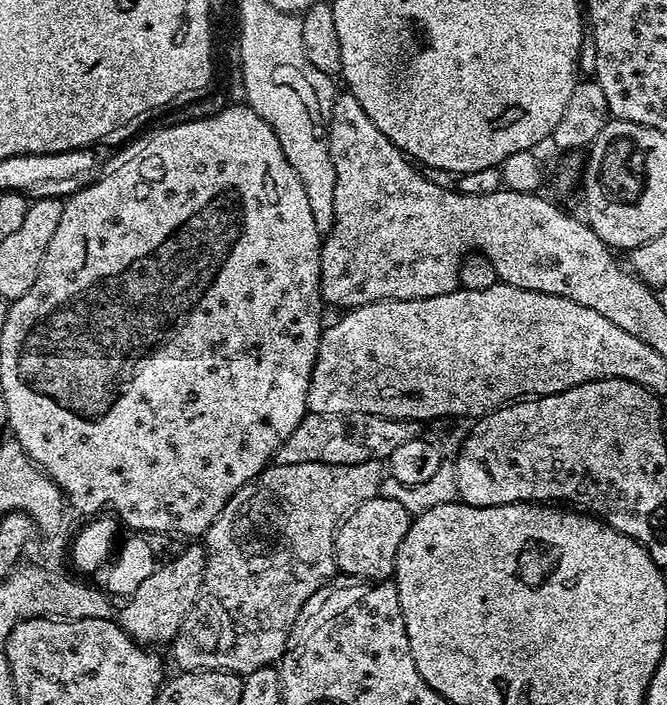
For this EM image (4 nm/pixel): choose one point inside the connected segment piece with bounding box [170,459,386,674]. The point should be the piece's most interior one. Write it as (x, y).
(274, 545)

